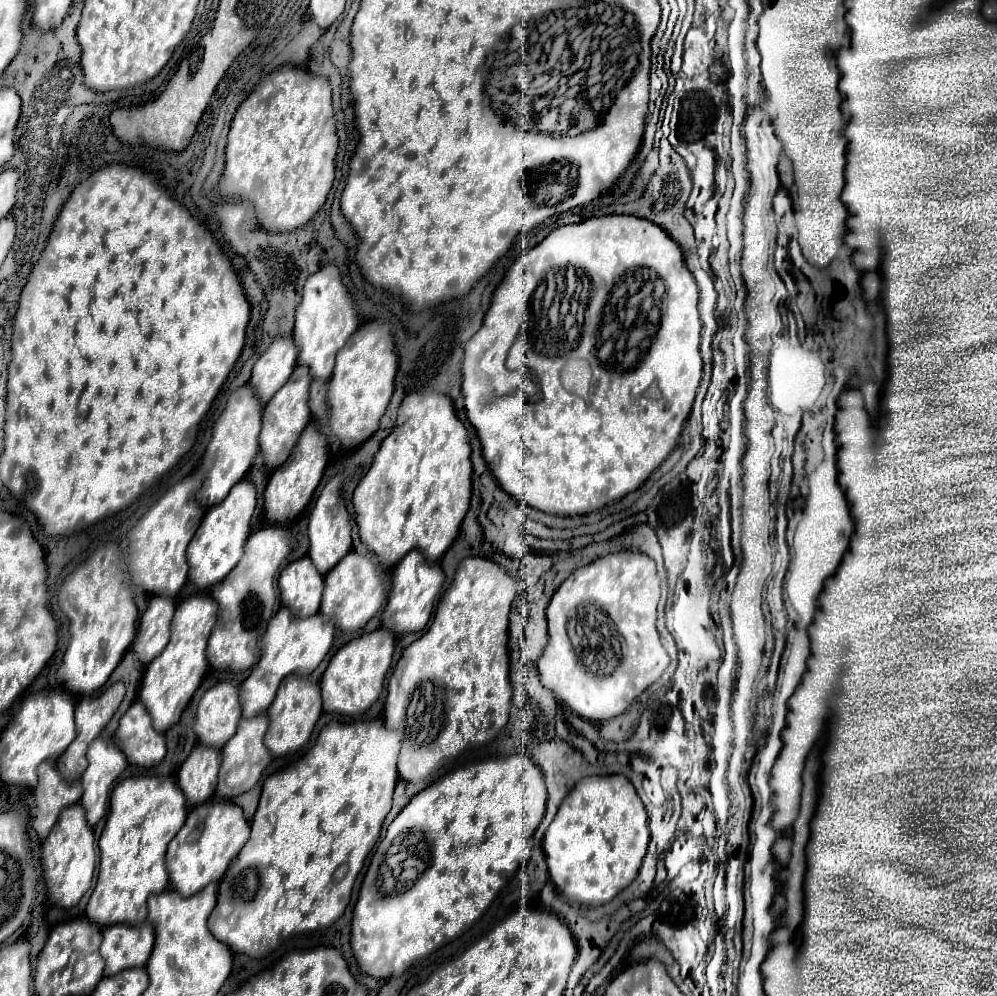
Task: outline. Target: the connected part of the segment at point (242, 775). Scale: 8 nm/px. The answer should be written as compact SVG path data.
M267 714L243 718L239 722L237 734L223 746L223 750L221 750L223 764L221 764L221 770L219 770L219 784L217 784L217 794L221 798L235 798L243 792L249 792L261 780L263 770L271 762L271 752L267 750L267 746L263 742L263 738L267 734L267 726L269 726Z

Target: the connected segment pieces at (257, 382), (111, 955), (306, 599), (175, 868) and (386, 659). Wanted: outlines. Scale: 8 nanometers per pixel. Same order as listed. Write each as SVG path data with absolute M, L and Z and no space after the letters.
M277 336L255 362L249 384L255 388L263 404L267 404L283 386L283 382L287 382L293 368L297 366L297 354L299 350L293 336Z
M115 924L103 928L101 956L105 960L105 976L117 974L119 970L145 966L155 942L153 932L155 928L151 924Z
M303 556L291 562L279 576L279 592L281 602L295 616L307 618L319 612L321 592L323 592L323 576L315 570L313 562Z
M205 802L191 808L183 828L167 848L167 872L171 886L181 896L193 896L209 882L219 882L231 860L249 840L249 830L251 826L245 820L243 810L233 802Z
M379 628L369 634L363 634L343 646L329 662L321 678L323 710L331 714L363 714L379 698L385 682L385 674L391 666L395 646L395 634L391 630Z

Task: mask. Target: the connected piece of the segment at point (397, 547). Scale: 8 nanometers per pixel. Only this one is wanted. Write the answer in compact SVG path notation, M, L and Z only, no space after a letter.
M411 392L397 416L393 432L383 440L375 460L353 492L361 542L383 566L395 566L407 550L423 550L427 560L437 562L455 540L471 498L471 446L465 426L459 422L449 396L439 392Z

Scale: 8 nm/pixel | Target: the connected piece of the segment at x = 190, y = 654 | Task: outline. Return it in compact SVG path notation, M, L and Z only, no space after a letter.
M193 596L177 606L171 624L169 644L151 664L147 664L139 692L139 700L147 706L147 712L155 722L155 730L165 732L169 726L173 726L179 720L181 712L187 708L193 692L199 688L201 678L207 670L205 648L215 622L217 622L217 602L211 596Z

